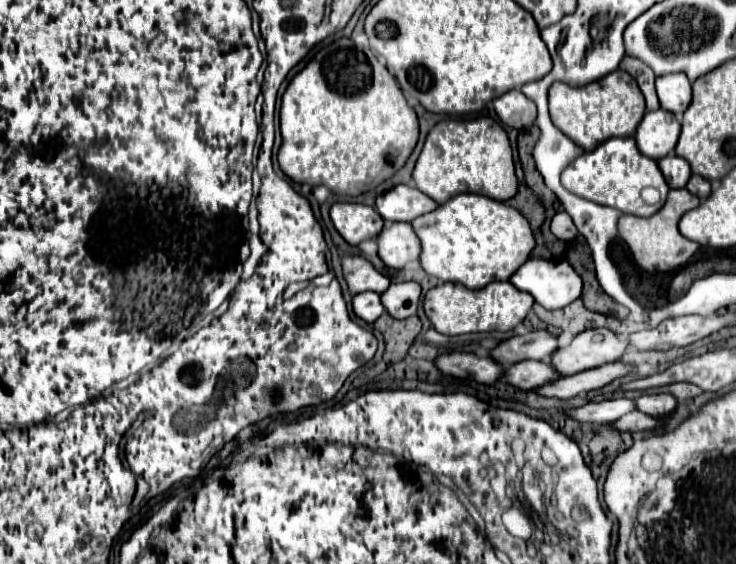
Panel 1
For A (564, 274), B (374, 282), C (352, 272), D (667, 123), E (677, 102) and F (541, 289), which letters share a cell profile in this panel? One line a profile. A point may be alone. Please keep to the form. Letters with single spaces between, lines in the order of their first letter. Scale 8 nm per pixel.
A F
B C
D
E

